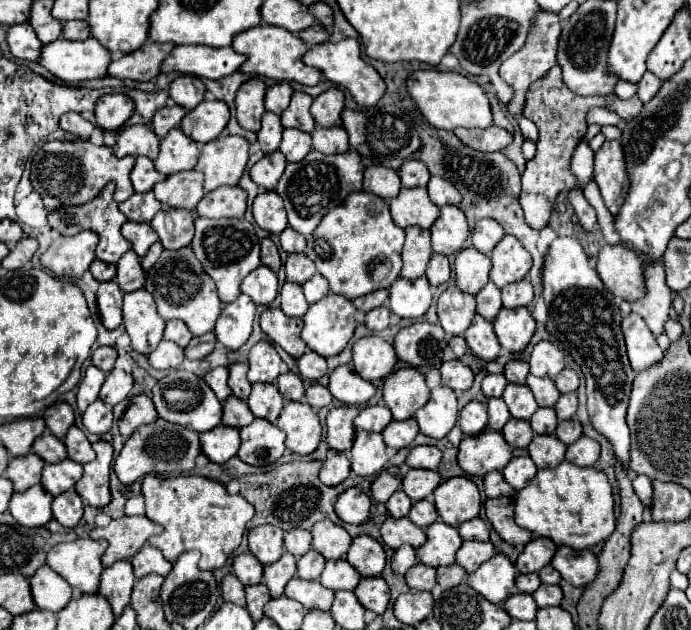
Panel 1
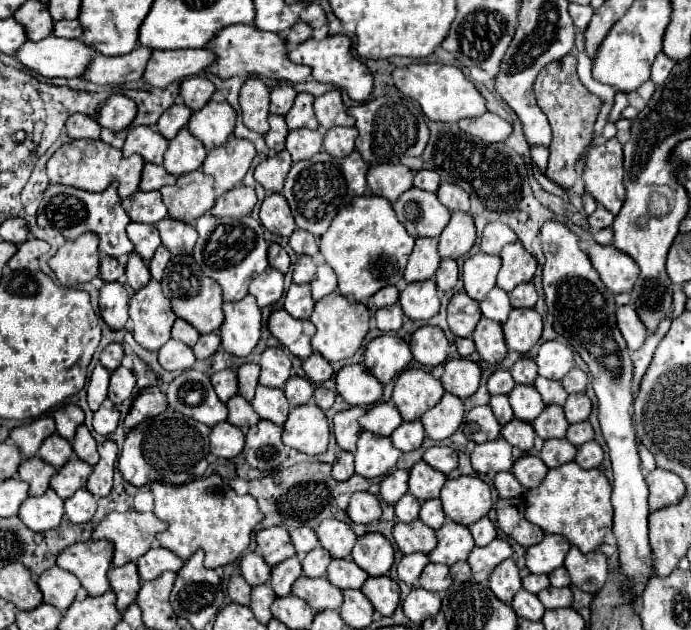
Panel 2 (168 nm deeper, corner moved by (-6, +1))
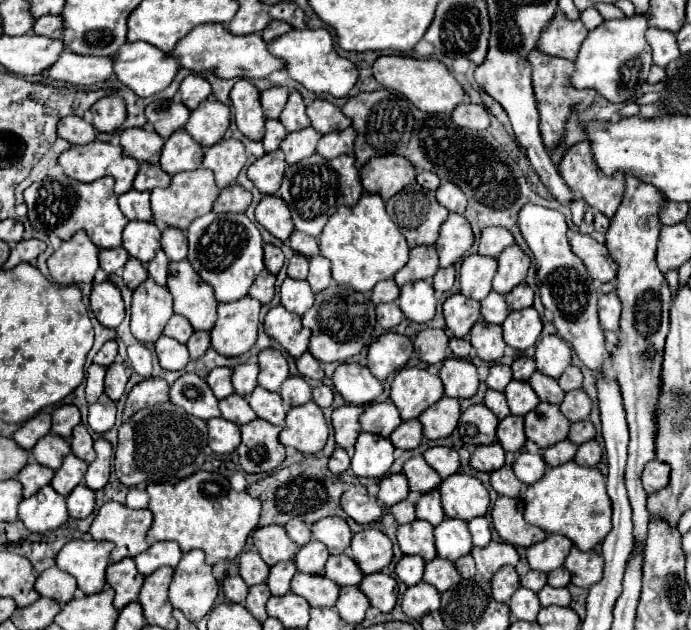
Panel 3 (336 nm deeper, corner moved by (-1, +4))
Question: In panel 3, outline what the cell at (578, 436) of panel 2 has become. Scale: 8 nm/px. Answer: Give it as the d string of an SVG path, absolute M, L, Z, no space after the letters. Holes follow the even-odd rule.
M580 420L580 422L572 422L570 424L570 432L568 432L568 440L572 440L574 444L584 444L588 440L592 440L596 434L594 426L590 420Z

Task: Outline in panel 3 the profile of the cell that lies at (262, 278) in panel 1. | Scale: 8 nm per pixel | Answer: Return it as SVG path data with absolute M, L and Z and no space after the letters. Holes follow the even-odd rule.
M264 268L250 286L250 296L256 298L260 304L268 304L274 296L274 274Z

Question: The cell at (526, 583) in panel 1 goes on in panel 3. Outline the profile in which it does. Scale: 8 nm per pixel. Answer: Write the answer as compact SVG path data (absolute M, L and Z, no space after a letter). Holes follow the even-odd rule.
M530 570L524 576L520 576L520 584L532 592L540 592L540 588L546 584L546 574Z

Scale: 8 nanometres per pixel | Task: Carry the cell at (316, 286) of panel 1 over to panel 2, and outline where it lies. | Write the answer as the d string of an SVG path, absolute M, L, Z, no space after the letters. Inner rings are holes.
M327 263L317 267L317 275L311 281L311 289L313 289L313 299L315 301L323 299L325 295L329 295L329 293L333 293L337 289L337 277L333 275L333 271L331 271L331 267Z

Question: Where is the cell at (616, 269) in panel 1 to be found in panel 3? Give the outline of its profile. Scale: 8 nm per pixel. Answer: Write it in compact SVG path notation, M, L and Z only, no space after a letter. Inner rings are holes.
M574 234L570 238L570 246L572 246L572 252L582 258L582 262L586 264L586 268L594 280L598 280L598 282L616 280L618 266L610 258L606 244L600 244L592 236L586 236L586 234Z

